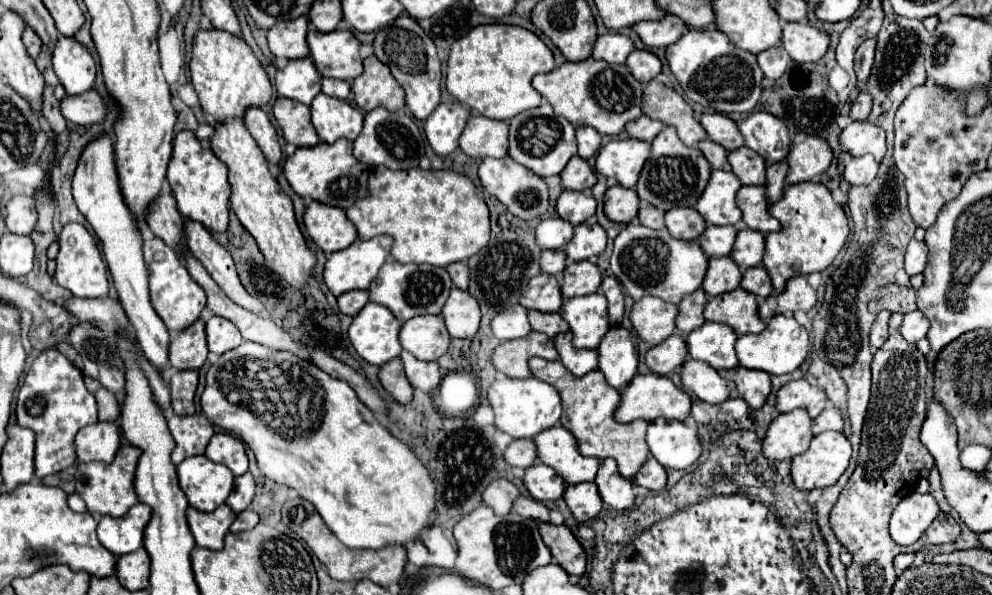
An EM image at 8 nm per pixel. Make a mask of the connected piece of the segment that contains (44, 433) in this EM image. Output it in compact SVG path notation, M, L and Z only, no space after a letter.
M48 349L34 359L34 365L24 377L18 391L16 417L20 427L28 427L36 433L34 475L44 479L46 475L78 465L74 437L82 427L98 421L98 409L94 395L84 387L82 371L76 369L58 349Z

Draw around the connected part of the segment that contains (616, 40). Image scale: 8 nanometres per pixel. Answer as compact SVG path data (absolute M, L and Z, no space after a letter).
M606 33L600 35L594 45L594 59L604 59L608 63L626 63L628 55L634 51L634 43L628 35Z

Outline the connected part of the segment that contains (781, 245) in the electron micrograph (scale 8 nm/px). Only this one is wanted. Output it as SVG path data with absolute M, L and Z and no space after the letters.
M822 183L786 185L784 197L770 205L770 213L782 223L782 231L766 237L764 267L772 277L774 293L784 291L788 279L828 269L850 237L846 213Z

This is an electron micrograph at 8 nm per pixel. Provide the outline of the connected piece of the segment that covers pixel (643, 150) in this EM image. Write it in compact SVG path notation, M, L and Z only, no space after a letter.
M618 139L606 143L596 159L596 171L616 177L624 187L636 187L636 179L650 155L650 143L638 139Z

